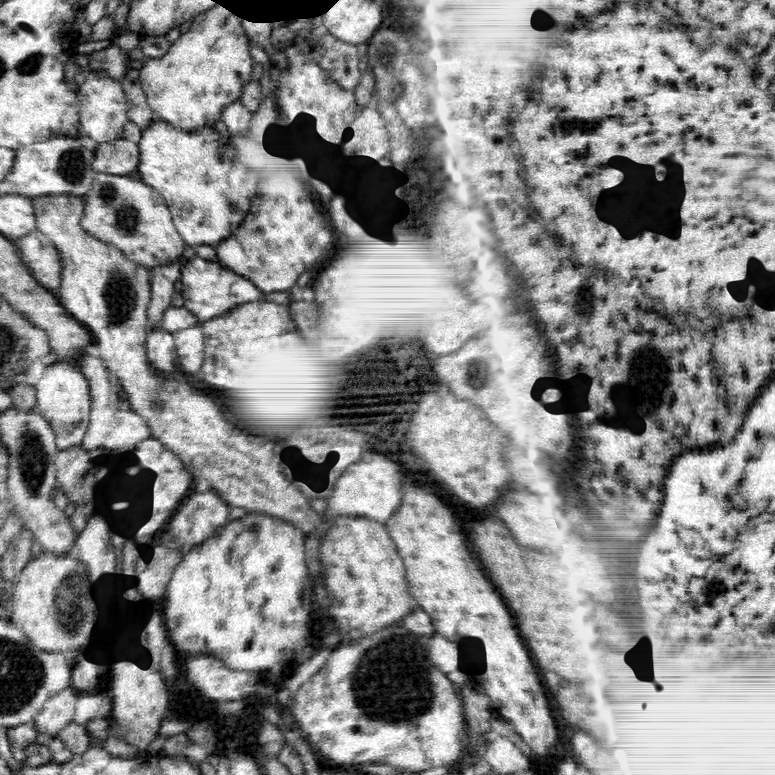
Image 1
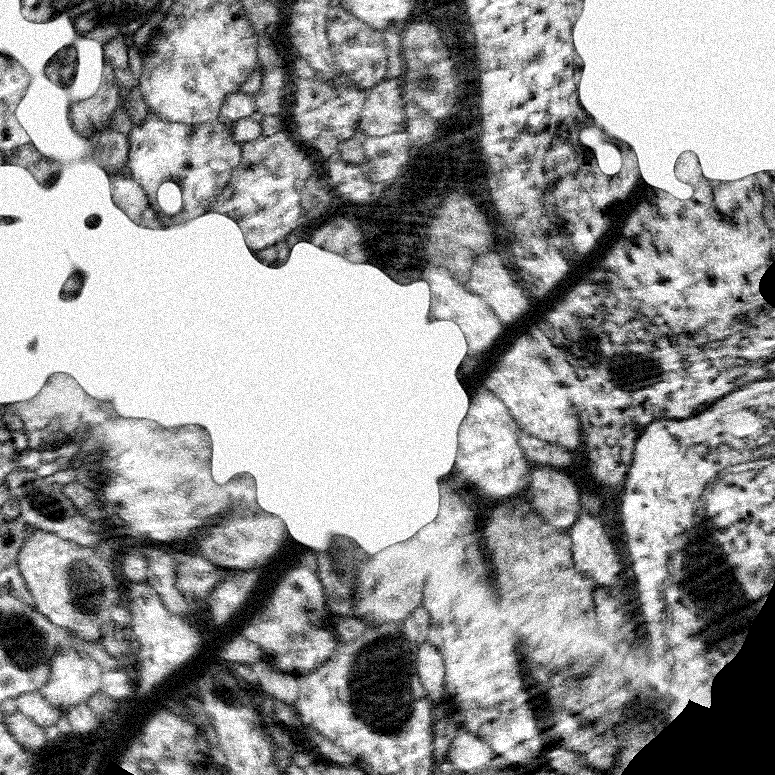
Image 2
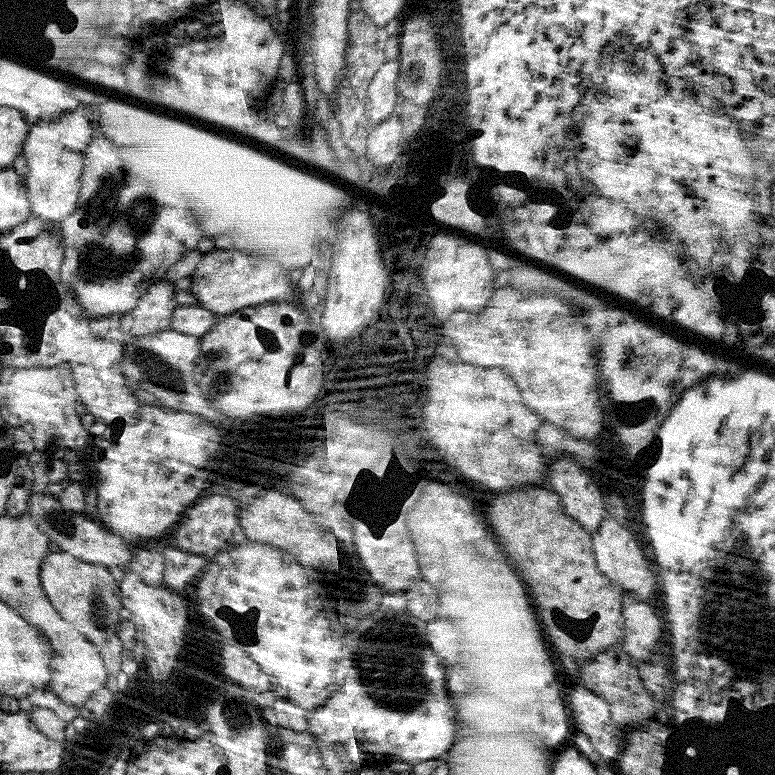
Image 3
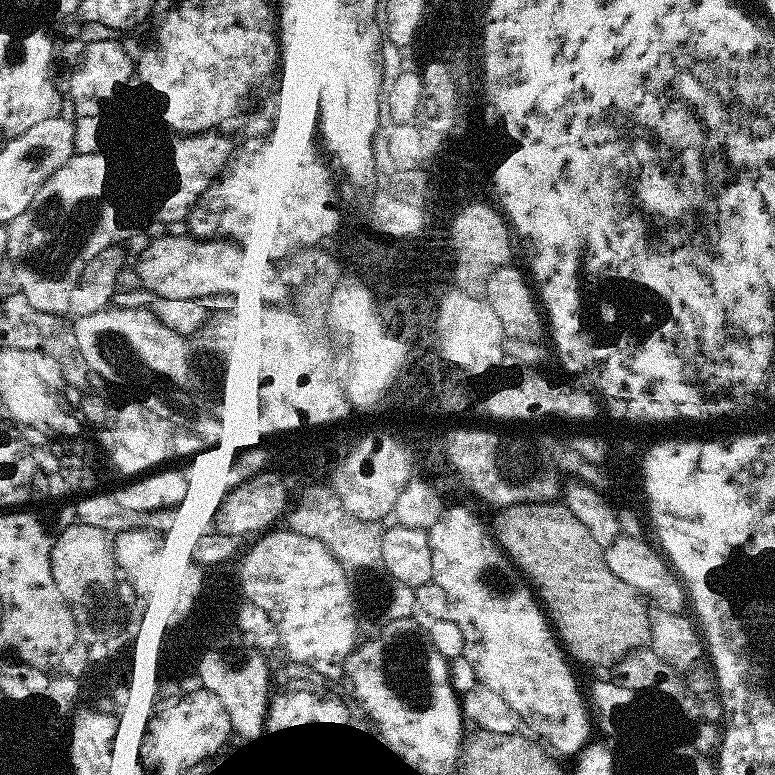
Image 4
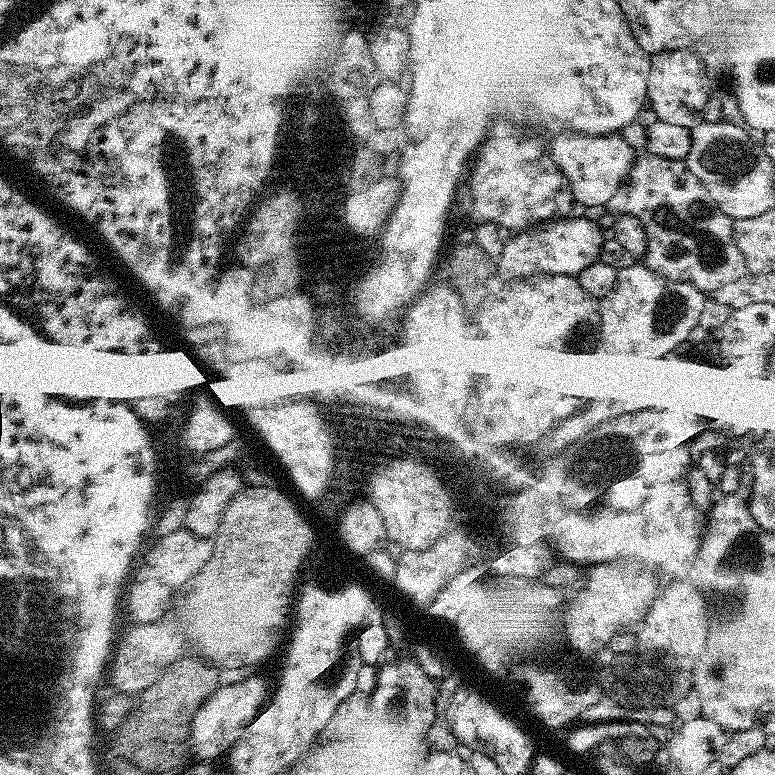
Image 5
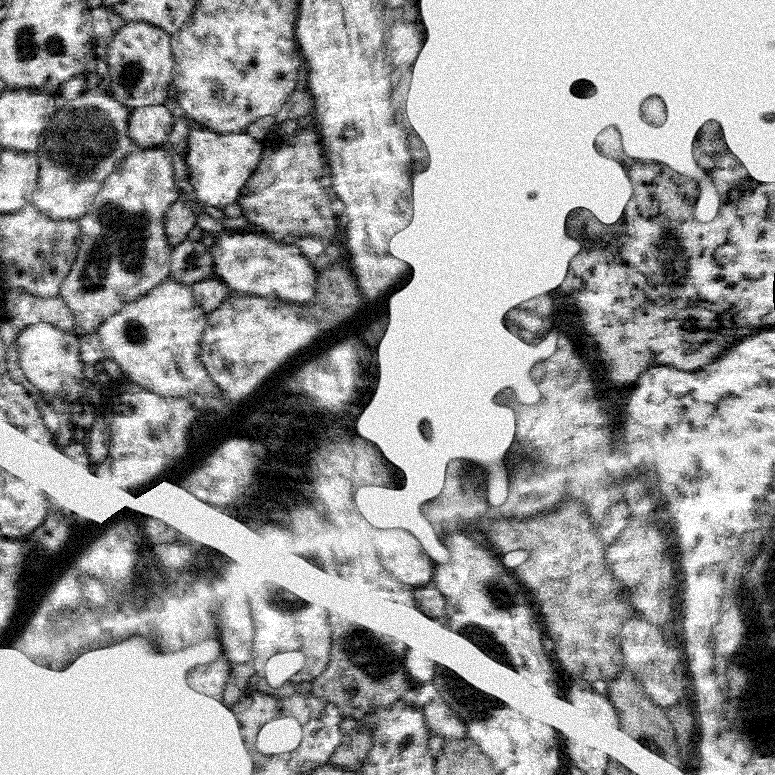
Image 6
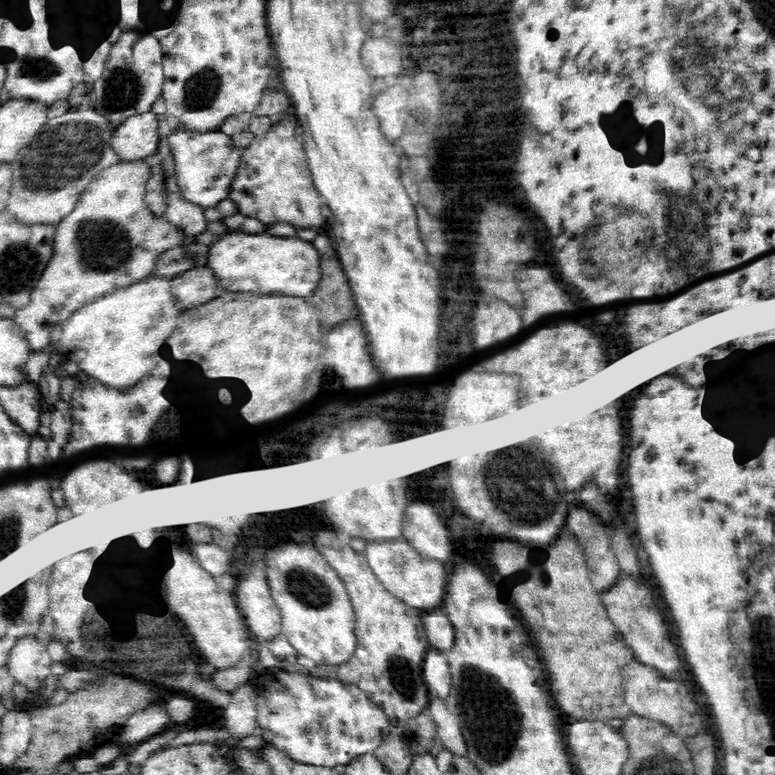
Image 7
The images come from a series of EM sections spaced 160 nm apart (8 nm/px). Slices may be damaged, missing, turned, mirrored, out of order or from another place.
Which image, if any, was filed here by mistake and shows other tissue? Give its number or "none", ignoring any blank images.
none

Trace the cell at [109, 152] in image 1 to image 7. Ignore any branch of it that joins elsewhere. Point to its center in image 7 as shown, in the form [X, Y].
[136, 138]

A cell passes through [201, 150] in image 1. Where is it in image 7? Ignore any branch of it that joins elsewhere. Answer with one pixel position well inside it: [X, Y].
[205, 162]

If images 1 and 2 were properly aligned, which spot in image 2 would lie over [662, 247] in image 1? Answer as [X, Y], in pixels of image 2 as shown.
[645, 285]

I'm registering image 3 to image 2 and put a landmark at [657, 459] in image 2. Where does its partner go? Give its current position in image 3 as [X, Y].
[694, 455]

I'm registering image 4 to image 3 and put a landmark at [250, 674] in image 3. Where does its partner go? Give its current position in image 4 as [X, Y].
[262, 637]

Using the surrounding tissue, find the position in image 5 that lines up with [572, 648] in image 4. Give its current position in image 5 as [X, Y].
[279, 640]

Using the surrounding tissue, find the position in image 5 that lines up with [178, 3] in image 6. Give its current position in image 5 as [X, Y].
[637, 19]

